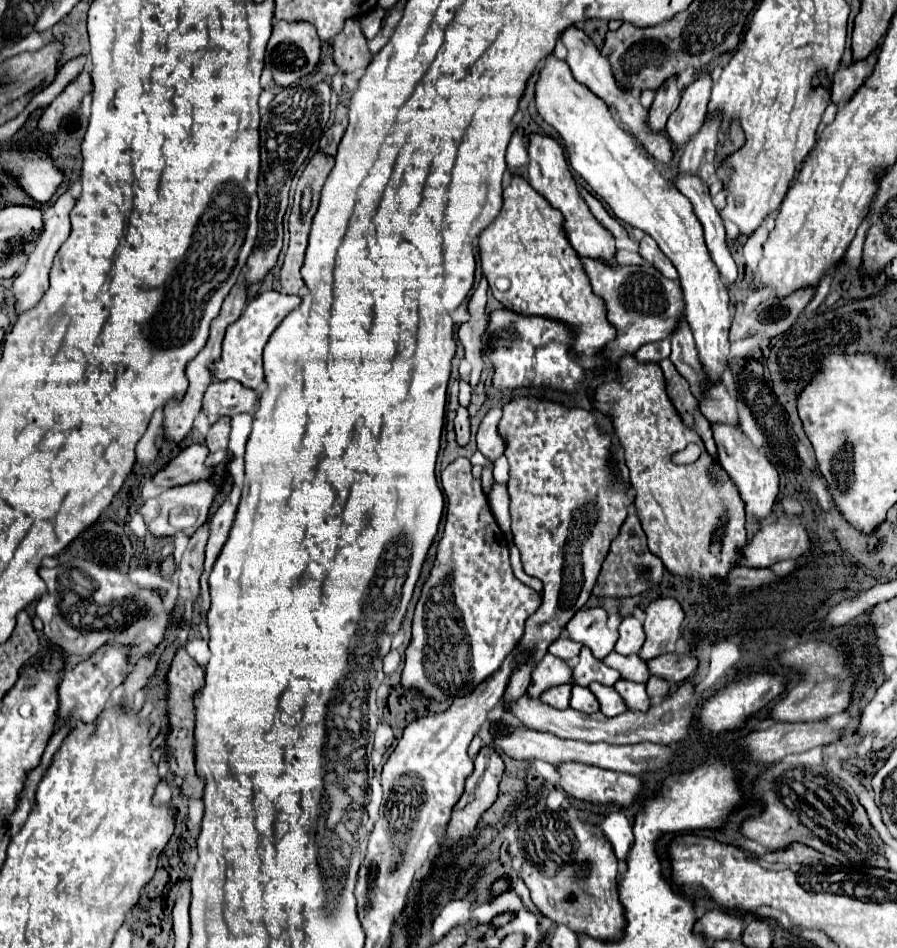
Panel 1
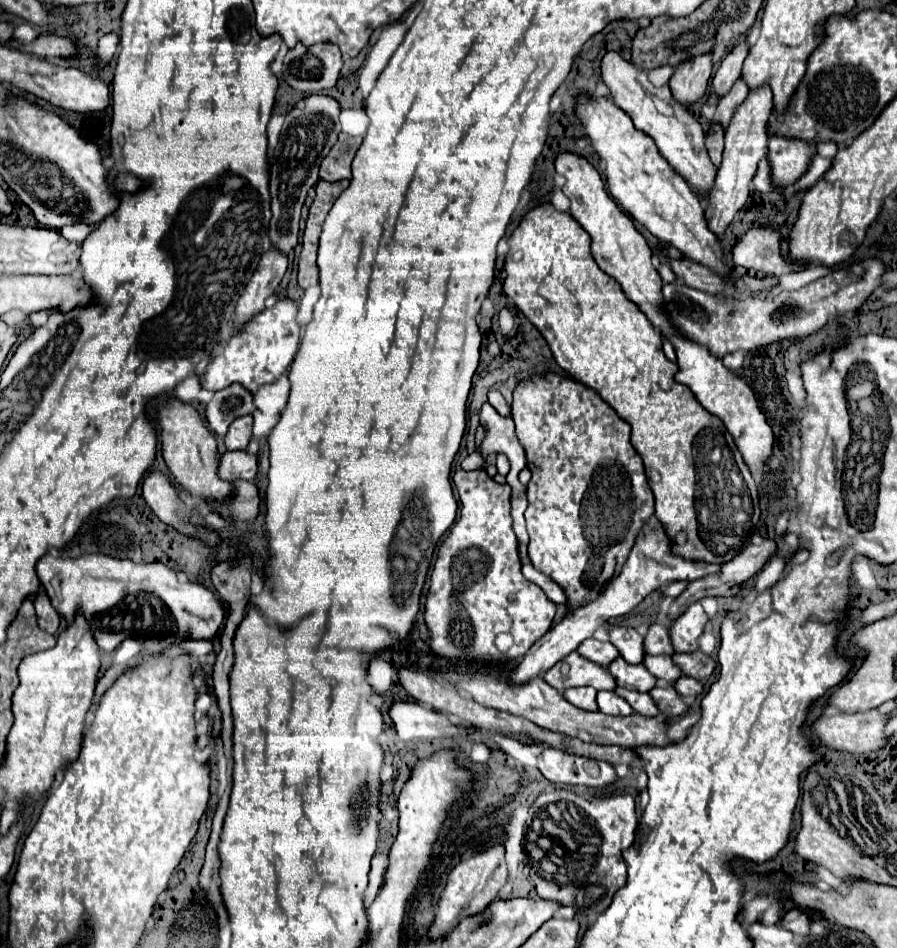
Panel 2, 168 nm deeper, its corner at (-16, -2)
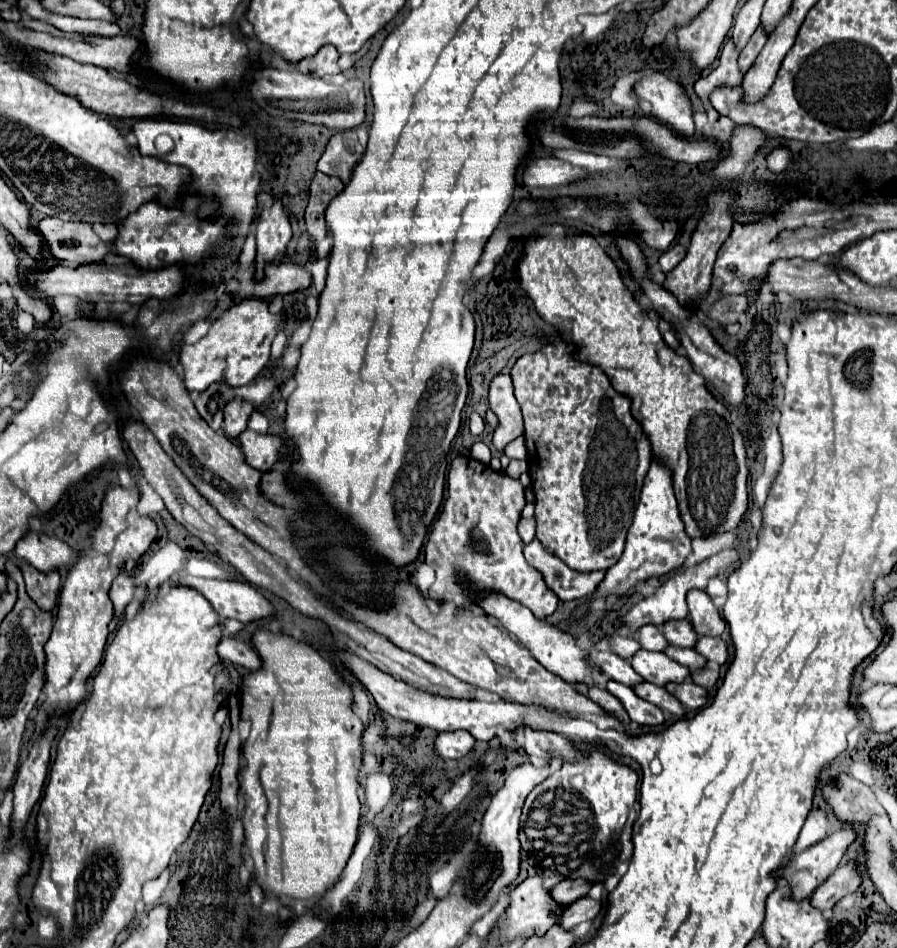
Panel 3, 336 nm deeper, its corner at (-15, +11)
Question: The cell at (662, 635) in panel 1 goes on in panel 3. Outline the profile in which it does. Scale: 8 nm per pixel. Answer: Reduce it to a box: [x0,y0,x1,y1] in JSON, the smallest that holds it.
[687,590,725,636]

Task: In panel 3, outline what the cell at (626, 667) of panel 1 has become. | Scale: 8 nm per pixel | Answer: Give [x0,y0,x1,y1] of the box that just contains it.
[663,646,707,670]

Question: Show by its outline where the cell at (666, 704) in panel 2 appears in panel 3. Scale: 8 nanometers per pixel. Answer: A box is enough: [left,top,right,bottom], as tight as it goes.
[665,680,707,710]

